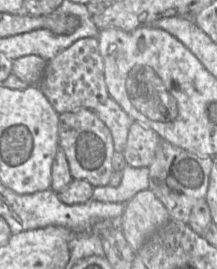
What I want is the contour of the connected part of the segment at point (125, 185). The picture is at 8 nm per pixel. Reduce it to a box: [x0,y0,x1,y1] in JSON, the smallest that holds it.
[92,165,149,203]

